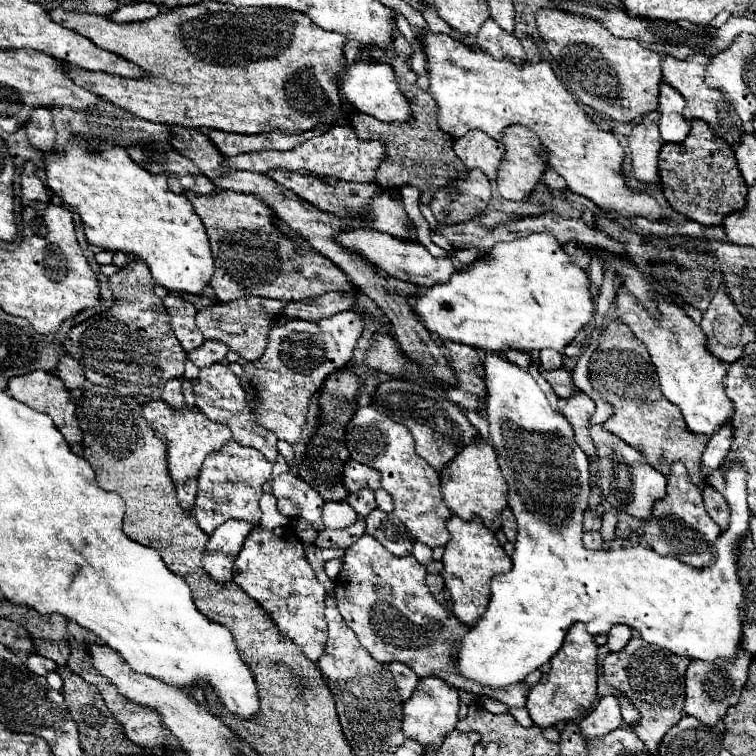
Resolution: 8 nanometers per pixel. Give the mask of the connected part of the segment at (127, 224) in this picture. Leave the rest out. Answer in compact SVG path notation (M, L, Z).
M74 141L74 143L70 143L70 145L64 149L64 153L60 153L60 155L52 153L52 155L48 155L48 157L46 157L46 169L44 169L44 171L46 171L46 183L48 183L48 187L50 187L68 207L72 207L74 211L80 213L80 217L82 217L82 221L84 221L84 233L86 233L86 237L88 237L88 241L90 241L92 245L96 245L96 247L100 247L100 249L104 249L104 251L112 251L112 253L122 251L122 253L130 253L130 255L140 257L140 259L146 261L146 265L150 267L152 279L154 279L158 285L166 287L170 293L180 293L180 291L184 291L184 293L202 295L204 289L210 285L210 279L212 279L212 275L214 275L214 259L212 259L212 253L210 253L210 241L208 241L208 235L206 235L206 229L204 229L200 217L198 217L196 211L192 209L188 197L186 197L184 193L180 193L180 195L178 195L178 193L172 193L172 191L168 189L166 177L150 175L146 169L142 169L140 165L136 165L136 163L128 157L128 151L126 151L126 149L114 147L114 149L102 151L102 153L88 153L86 147L84 147L80 141Z

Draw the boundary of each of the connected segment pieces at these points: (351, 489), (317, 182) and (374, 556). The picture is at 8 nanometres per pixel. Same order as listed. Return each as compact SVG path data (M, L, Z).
M346 461L342 483L348 493L356 493L360 489L378 489L380 475L376 473L376 469L368 467L368 465L362 465L356 461Z
M274 169L268 177L294 191L298 197L310 201L320 211L332 215L340 213L340 217L344 217L344 213L356 213L356 209L360 209L360 205L364 205L372 193L380 193L382 189L376 183L346 183L280 169Z
M364 535L356 545L348 547L342 557L342 567L336 579L336 605L346 625L356 633L364 649L380 663L400 661L418 677L442 677L456 689L466 689L474 695L484 695L506 703L508 707L524 707L530 687L516 683L508 689L484 689L468 685L456 673L448 673L448 649L456 637L462 637L468 627L460 625L452 613L434 601L426 583L426 567L412 555L392 557L374 537Z

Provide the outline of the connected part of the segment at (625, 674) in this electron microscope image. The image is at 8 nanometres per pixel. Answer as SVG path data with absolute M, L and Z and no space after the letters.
M632 637L628 645L618 653L608 653L602 663L602 675L608 685L618 689L624 697L628 697L634 707L640 711L640 721L632 723L630 729L644 743L646 751L654 755L664 733L682 719L684 707L684 673L688 667L688 659L676 657L662 647L648 645L640 637Z

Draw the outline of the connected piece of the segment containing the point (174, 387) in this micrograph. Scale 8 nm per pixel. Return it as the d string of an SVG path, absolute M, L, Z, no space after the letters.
M170 379L166 385L164 385L164 391L162 391L162 401L168 403L172 409L180 411L184 407L184 397L180 393L180 381L178 379Z

